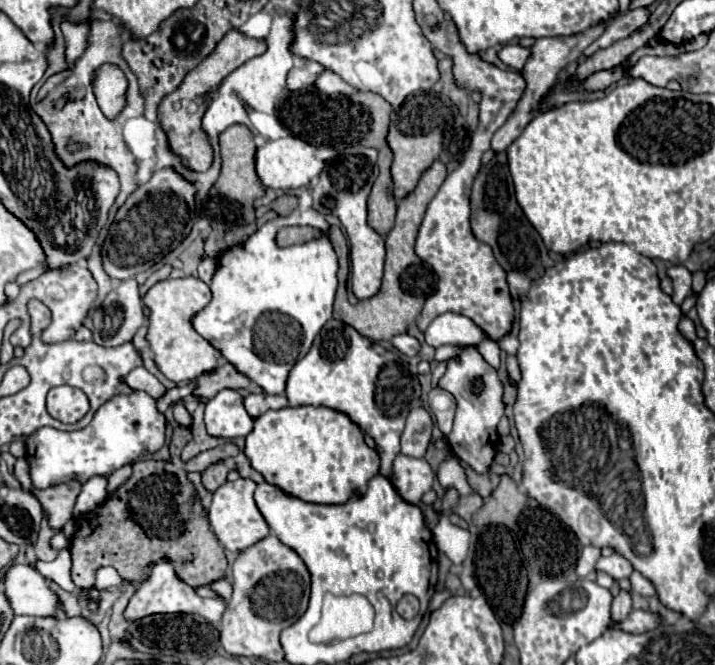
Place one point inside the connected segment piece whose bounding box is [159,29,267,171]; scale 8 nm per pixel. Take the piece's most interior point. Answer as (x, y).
(181, 112)

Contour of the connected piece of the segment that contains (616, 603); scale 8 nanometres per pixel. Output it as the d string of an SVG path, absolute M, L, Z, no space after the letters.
M619 591L619 595L613 599L613 607L611 607L611 621L619 623L623 619L627 619L627 615L631 613L631 597L625 591Z

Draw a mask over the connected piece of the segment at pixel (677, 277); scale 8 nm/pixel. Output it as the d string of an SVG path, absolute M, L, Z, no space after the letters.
M673 265L673 267L669 267L667 275L673 279L672 299L677 305L681 305L685 297L691 297L693 295L691 273L683 265Z

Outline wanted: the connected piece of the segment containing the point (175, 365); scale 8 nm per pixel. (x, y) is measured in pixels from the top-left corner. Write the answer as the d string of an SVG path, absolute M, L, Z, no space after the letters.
M183 277L161 281L147 291L143 301L151 309L151 317L147 321L147 339L155 353L155 363L167 379L175 383L195 381L203 373L211 373L217 369L221 353L207 339L203 339L191 325L191 317L211 301L211 289L201 279Z

